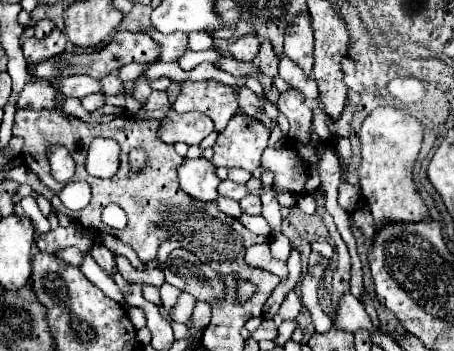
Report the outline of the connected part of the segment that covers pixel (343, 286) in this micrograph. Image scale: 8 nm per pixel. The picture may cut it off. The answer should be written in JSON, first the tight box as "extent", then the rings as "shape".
{"extent":[314,187,350,311],"shape":[[[318,187],[314,193],[314,199],[316,199],[316,211],[318,215],[322,217],[328,233],[330,233],[330,241],[334,243],[334,249],[336,249],[336,269],[334,269],[334,275],[332,275],[332,303],[334,303],[334,311],[336,311],[336,301],[342,293],[346,293],[350,289],[350,257],[348,257],[348,249],[346,249],[346,243],[342,241],[338,229],[336,229],[336,223],[332,219],[332,215],[326,211],[324,203],[326,203],[326,195],[324,191]]]}

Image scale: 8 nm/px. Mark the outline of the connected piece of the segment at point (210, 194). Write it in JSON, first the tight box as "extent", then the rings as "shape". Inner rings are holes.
{"extent":[178,159,220,201],"shape":[[[184,159],[178,167],[178,179],[182,191],[186,191],[190,197],[200,201],[216,201],[216,187],[220,179],[216,177],[216,167],[208,159]]]}

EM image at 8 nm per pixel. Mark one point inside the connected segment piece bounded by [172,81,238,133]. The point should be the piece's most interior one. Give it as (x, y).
(218, 101)

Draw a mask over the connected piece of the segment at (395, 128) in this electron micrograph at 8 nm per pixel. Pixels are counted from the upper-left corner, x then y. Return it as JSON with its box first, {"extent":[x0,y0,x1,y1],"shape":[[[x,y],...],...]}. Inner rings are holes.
{"extent":[358,107,428,229],"shape":[[[378,107],[362,123],[358,137],[362,145],[362,163],[358,169],[358,179],[362,197],[366,197],[374,217],[374,229],[380,229],[380,225],[388,225],[392,221],[424,221],[428,209],[412,183],[412,167],[422,145],[422,125],[402,109]]]}

